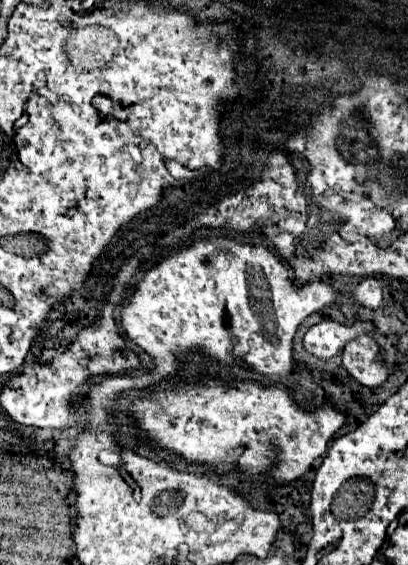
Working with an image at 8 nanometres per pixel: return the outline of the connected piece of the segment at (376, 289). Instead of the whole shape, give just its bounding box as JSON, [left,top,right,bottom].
[351,279,383,309]

